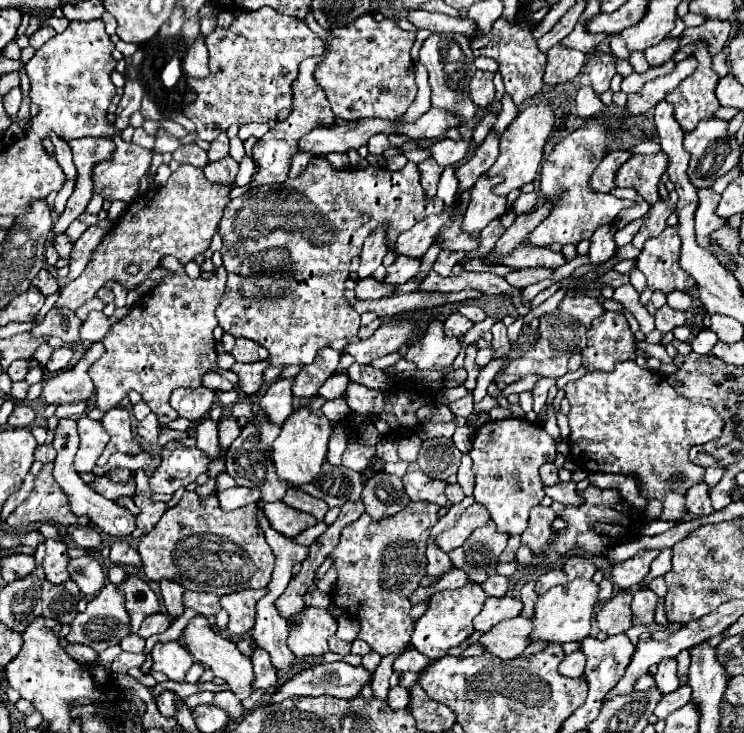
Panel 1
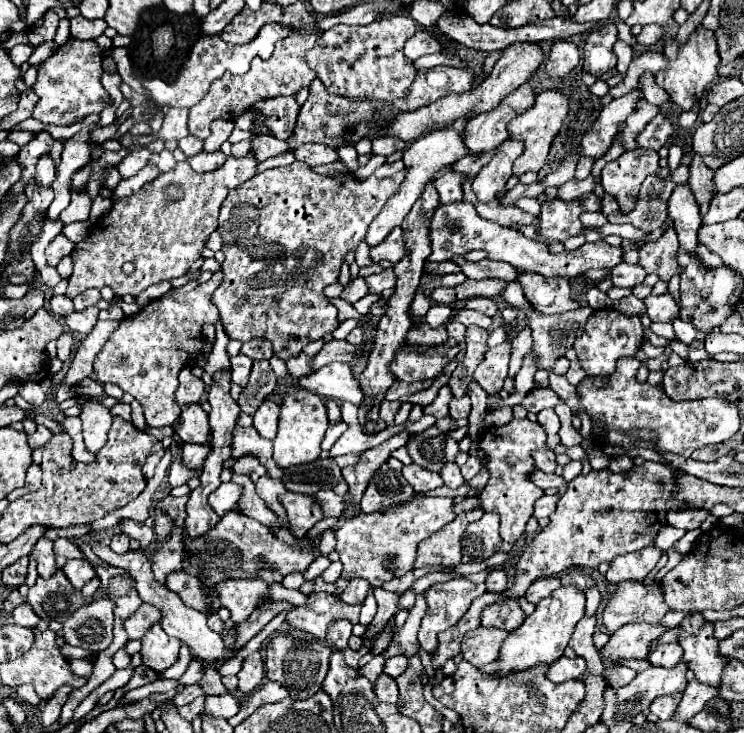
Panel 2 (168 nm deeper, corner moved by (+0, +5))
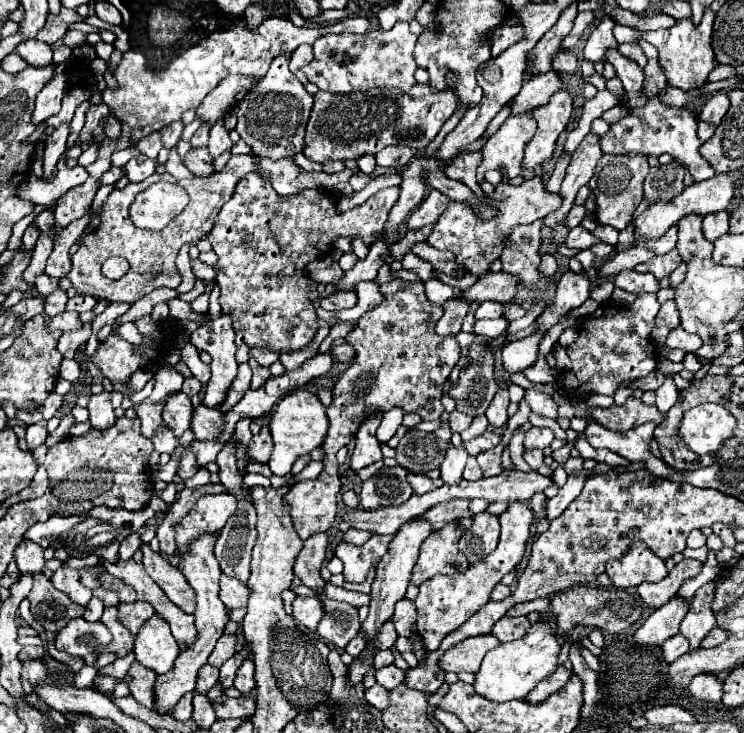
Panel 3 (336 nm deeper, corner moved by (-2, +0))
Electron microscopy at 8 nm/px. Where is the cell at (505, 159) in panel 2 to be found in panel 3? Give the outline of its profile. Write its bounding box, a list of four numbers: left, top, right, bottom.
[478,112,536,182]

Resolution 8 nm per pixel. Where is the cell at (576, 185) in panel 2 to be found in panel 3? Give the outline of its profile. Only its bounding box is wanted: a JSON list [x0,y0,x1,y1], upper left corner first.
[428,176,562,276]

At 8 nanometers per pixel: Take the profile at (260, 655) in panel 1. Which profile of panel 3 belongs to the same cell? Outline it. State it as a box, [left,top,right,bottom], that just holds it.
[234,658,254,694]

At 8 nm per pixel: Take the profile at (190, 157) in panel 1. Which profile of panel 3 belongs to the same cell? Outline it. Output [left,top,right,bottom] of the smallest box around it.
[192,124,210,146]

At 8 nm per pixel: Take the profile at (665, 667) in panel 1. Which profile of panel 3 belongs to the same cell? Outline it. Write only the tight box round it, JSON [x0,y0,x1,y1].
[662,634,690,662]

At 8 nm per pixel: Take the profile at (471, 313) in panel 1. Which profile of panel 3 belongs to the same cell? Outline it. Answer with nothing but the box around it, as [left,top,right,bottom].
[474,302,502,318]

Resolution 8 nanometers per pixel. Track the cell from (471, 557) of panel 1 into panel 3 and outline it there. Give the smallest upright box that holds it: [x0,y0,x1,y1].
[460,512,500,564]

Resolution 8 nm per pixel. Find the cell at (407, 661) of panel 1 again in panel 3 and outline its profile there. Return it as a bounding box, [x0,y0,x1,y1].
[374,664,404,690]

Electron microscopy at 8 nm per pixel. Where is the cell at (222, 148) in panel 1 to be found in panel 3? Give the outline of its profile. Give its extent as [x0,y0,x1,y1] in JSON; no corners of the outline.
[208,118,234,158]

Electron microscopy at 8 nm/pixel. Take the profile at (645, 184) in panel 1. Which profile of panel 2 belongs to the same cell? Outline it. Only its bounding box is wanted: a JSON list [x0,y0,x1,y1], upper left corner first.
[602,149,658,213]

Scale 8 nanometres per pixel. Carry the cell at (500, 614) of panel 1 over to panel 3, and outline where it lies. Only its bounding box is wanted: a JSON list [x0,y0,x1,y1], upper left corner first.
[492,616,530,642]

